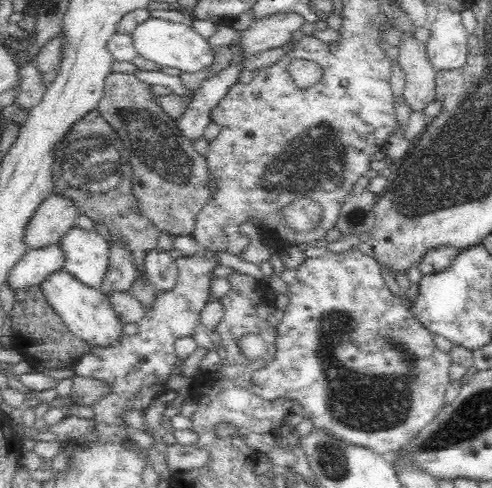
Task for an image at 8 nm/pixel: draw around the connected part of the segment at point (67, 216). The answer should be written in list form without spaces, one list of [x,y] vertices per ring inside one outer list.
[[[52,192],[26,224],[26,248],[34,250],[59,244],[62,236],[75,227],[80,214],[71,199]]]

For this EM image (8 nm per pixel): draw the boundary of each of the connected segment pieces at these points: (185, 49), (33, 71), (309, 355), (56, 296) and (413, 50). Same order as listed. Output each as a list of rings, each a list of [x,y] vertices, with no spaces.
[[[148,17],[135,26],[131,32],[138,56],[152,60],[159,66],[178,68],[182,72],[196,72],[208,68],[213,63],[213,50],[206,38],[193,27],[162,18]]]
[[[26,63],[23,67],[19,67],[19,77],[21,82],[20,91],[15,98],[16,107],[20,106],[20,109],[28,111],[40,104],[47,88],[35,63]]]
[[[356,248],[338,254],[328,251],[320,258],[306,258],[296,268],[296,278],[288,285],[289,303],[282,319],[278,322],[278,326],[275,327],[277,334],[274,360],[270,360],[264,368],[253,372],[249,386],[252,387],[258,398],[268,401],[280,398],[288,399],[290,402],[294,399],[297,400],[303,406],[302,418],[310,418],[314,426],[324,429],[330,435],[334,435],[350,445],[366,447],[376,454],[384,455],[404,448],[408,442],[412,442],[416,438],[416,434],[426,424],[432,422],[440,408],[445,406],[446,386],[451,381],[449,368],[452,362],[448,352],[444,353],[440,348],[437,348],[434,335],[424,328],[410,311],[405,298],[390,293],[386,283],[384,283],[380,268],[381,266],[378,265],[376,259],[362,254]]]
[[[58,270],[50,274],[39,286],[48,304],[61,316],[72,335],[91,348],[116,346],[123,335],[123,323],[118,318],[109,298],[99,289],[90,288],[77,280],[70,272]]]
[[[400,35],[397,58],[405,74],[403,97],[411,111],[423,113],[424,108],[435,100],[436,72],[428,61],[427,45],[414,36]]]

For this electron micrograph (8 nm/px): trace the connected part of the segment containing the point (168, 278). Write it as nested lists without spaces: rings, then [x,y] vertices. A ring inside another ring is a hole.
[[[158,248],[148,250],[144,256],[146,275],[149,282],[159,291],[169,291],[177,284],[179,276],[175,260],[169,252],[162,252]]]

